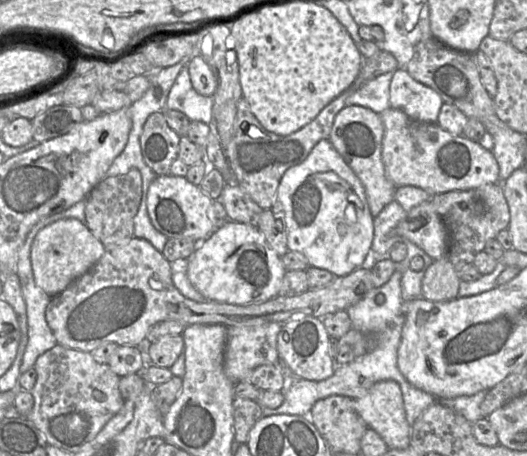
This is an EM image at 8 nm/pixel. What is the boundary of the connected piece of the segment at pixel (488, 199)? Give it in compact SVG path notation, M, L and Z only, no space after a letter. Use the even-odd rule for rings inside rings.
M494 183L478 188L449 191L432 195L431 203L440 216L449 233L449 249L447 258L458 273L463 267L473 264L476 255L482 252L489 240L508 228L510 211L504 196L502 183Z

